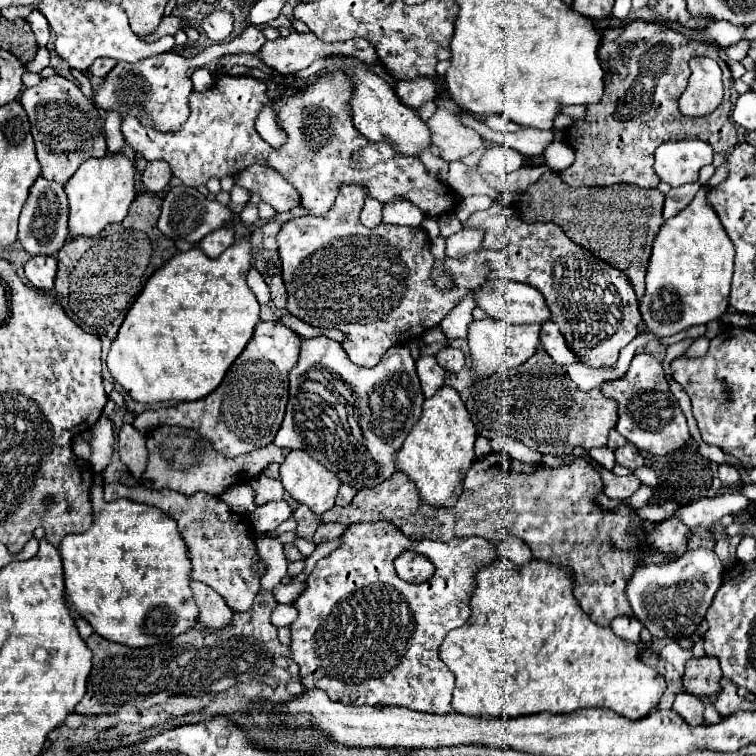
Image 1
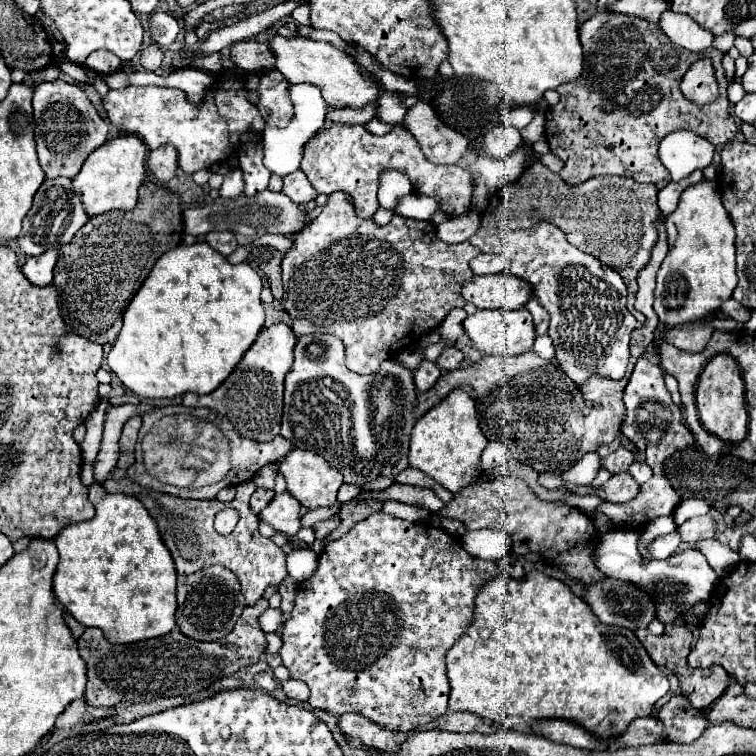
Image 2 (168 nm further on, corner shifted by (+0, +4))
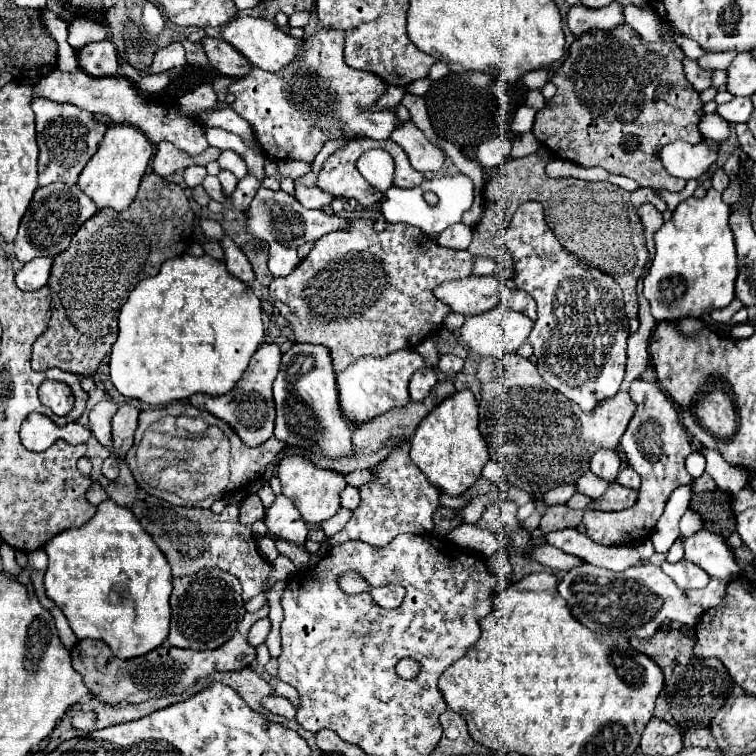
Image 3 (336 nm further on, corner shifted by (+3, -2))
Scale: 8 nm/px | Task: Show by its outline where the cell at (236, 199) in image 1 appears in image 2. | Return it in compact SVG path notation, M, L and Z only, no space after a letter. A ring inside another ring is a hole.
M232 169L224 175L224 183L220 189L220 197L224 199L232 199L238 197L244 189L244 179L242 179L242 171L240 169Z

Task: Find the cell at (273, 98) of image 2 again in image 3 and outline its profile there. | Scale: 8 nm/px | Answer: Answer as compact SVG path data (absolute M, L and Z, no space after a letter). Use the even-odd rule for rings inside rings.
M321 29L311 39L307 39L307 49L303 49L303 57L283 69L283 73L267 73L259 67L253 67L251 75L237 79L231 89L233 103L231 107L255 129L259 143L263 145L269 159L303 159L313 161L321 151L323 143L339 137L369 137L369 139L389 139L391 131L397 127L397 117L389 109L371 109L377 97L385 91L385 83L373 73L351 69L343 61L343 33Z

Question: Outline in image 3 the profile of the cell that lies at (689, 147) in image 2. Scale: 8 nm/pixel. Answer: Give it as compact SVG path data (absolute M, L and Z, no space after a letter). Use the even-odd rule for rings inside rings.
M673 141L665 145L659 153L663 167L679 179L699 179L715 163L717 153L713 153L705 141L691 145L685 141Z

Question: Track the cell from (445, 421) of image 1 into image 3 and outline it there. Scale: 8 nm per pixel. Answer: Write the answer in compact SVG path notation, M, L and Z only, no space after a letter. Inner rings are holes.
M465 389L437 405L421 421L415 435L411 437L411 461L435 487L439 487L439 491L451 497L467 491L479 479L481 469L489 459L487 445L479 433L477 423L477 401L473 393Z

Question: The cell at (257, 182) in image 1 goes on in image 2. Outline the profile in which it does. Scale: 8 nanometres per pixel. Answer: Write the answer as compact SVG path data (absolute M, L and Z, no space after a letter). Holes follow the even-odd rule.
M298 169L290 175L284 177L284 189L282 189L294 203L308 203L308 201L314 201L316 199L316 191L314 187L310 185L310 181L306 179L306 175Z

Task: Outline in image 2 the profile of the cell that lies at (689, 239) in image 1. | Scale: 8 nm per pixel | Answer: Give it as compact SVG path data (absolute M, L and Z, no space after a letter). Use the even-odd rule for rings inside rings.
M700 181L688 187L678 203L678 209L666 219L668 255L658 271L654 309L660 323L674 327L706 319L736 289L736 253L734 225L728 217L716 181ZM676 277L676 281L674 281Z

